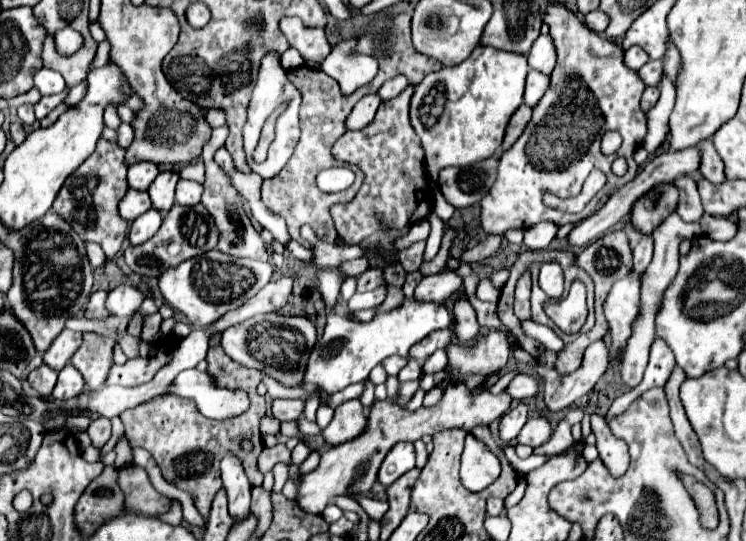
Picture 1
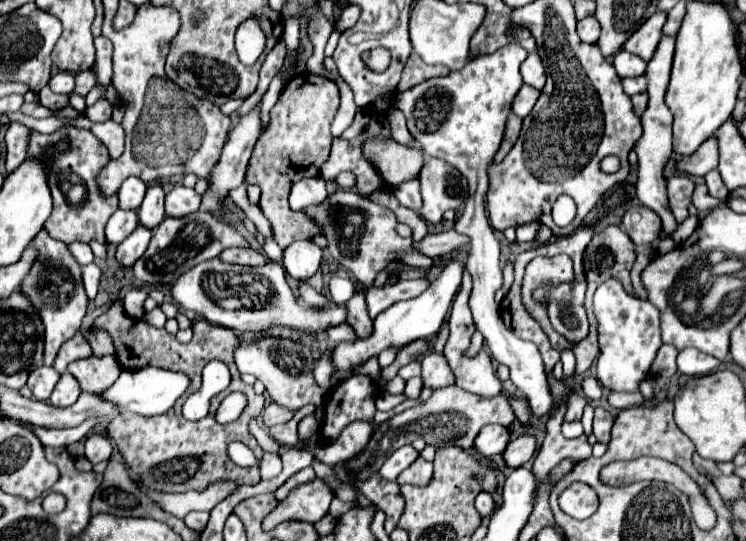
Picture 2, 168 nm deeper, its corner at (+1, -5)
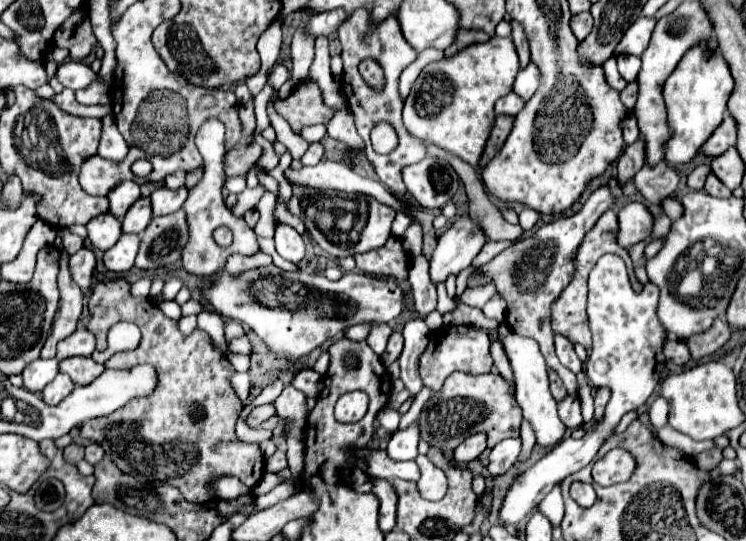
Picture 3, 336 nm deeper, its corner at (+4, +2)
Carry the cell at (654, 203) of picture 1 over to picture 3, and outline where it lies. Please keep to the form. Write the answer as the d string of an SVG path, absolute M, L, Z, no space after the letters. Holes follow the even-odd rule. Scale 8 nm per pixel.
M628 202L618 212L618 244L624 248L630 248L636 242L642 242L650 236L654 216L642 202Z

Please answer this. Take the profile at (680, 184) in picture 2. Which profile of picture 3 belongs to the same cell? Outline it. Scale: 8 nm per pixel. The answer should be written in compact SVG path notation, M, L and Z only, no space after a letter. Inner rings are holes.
M662 160L660 164L656 164L654 168L644 166L636 176L634 176L634 184L636 188L642 192L642 196L652 202L652 204L660 204L662 200L670 198L676 188L678 188L680 176L678 172L666 164L666 160Z

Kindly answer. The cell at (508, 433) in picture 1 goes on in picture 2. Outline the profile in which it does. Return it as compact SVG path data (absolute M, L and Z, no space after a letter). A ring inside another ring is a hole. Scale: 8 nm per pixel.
M485 425L475 437L473 449L483 457L499 455L509 443L509 429L501 425Z

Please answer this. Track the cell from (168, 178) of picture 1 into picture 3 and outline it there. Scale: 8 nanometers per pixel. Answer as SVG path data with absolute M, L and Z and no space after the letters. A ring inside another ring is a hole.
M140 196L136 200L136 204L126 212L124 220L122 220L122 232L132 232L132 234L140 234L146 230L146 226L152 220L152 212L150 212L150 198Z

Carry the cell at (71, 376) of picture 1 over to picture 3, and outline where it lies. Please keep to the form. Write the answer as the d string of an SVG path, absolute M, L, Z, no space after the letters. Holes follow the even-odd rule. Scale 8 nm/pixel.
M58 374L46 388L44 388L44 400L46 400L46 404L58 404L58 402L62 402L72 390L74 390L74 382L70 380L70 376L66 376L66 374Z

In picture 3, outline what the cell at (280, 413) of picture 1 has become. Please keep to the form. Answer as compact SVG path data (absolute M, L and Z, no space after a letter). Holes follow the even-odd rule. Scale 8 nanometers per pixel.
M264 404L264 406L258 406L258 408L252 410L252 414L248 416L248 424L250 426L260 426L264 420L268 420L272 416L276 416L274 406L272 404Z

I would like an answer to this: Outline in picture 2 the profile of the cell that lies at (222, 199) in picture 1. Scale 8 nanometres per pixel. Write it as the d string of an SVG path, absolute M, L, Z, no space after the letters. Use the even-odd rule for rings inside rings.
M225 249L219 259L223 263L233 263L233 265L249 265L249 267L257 267L257 265L265 265L269 259L265 255L259 255L255 249Z

